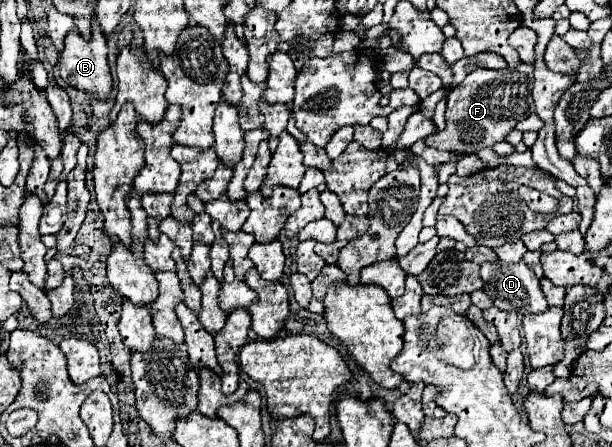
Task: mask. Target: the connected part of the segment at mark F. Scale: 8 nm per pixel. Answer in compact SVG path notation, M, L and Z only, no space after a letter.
M521 62L517 68L471 72L461 84L449 90L447 96L447 128L429 136L425 142L437 150L449 150L455 154L475 154L481 148L493 148L493 144L507 138L525 112L533 112L531 98L531 72L533 66Z

